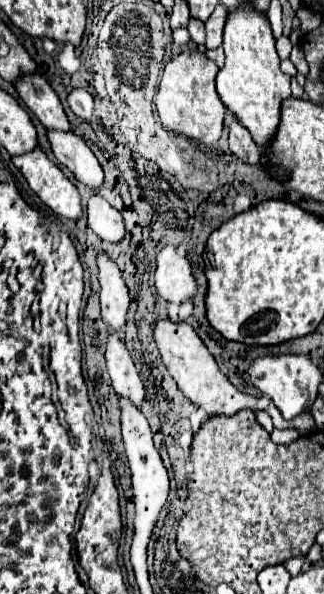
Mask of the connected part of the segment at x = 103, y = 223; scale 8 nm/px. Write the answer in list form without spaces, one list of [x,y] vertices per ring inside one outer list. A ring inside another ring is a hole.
[[[93,195],[89,199],[87,219],[89,219],[89,227],[103,241],[109,241],[109,243],[121,243],[123,241],[123,237],[125,237],[125,223],[123,223],[121,213],[117,209],[113,209],[99,195]]]

